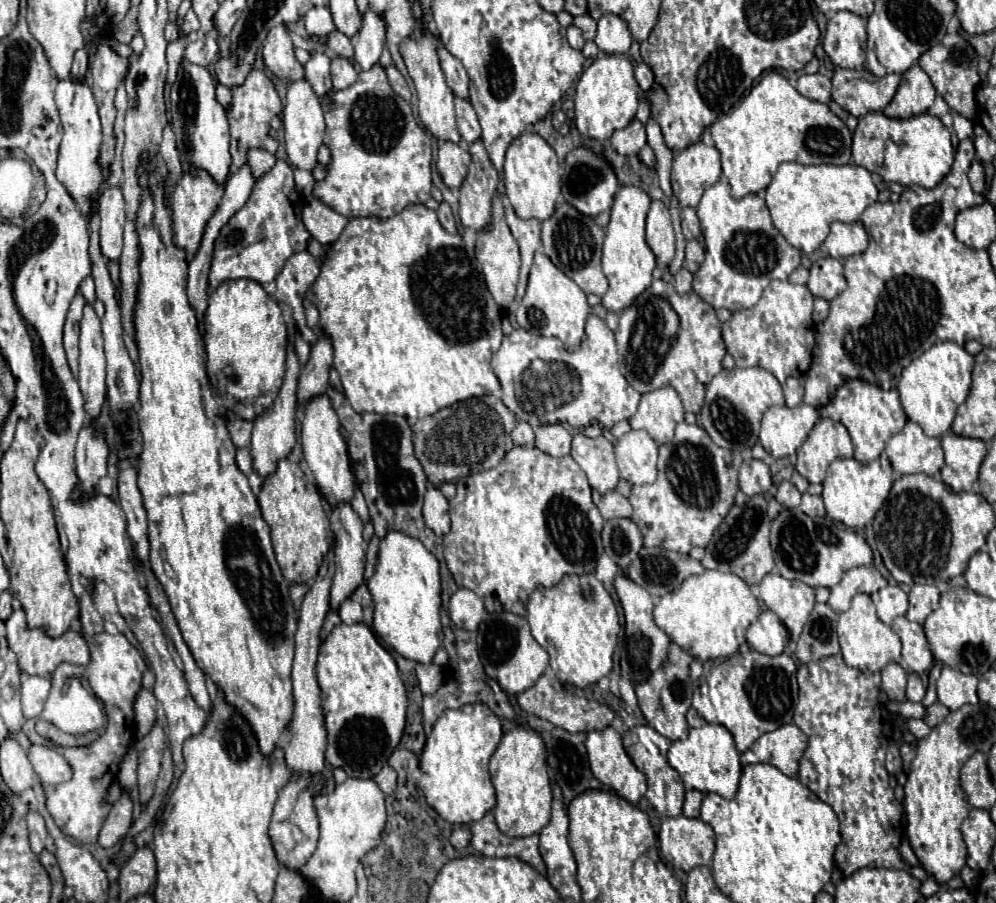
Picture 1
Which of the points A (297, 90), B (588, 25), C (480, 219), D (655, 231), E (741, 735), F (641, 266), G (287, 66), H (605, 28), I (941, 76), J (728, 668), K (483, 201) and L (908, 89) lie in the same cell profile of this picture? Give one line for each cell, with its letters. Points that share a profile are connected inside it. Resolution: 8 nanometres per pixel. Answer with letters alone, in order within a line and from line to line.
A
B
C K
D
E J
F
G
H
I
L

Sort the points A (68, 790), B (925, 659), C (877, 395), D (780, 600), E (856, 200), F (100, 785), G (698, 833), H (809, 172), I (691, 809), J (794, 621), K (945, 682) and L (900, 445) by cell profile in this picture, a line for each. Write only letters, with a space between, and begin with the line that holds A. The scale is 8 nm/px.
A F
B
C
D J
E H
G
I
K
L

